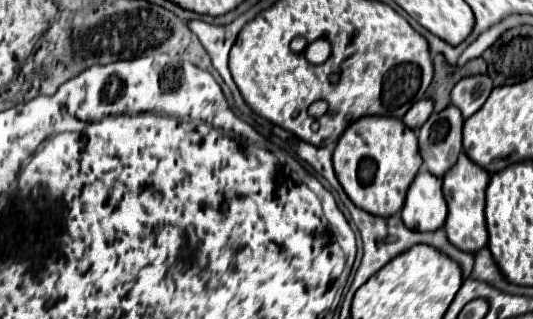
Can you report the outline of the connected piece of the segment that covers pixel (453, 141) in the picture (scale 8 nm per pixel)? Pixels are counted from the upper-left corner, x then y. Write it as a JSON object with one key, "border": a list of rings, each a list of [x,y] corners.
{"border":[[[455,105],[433,113],[419,131],[419,151],[423,165],[437,177],[443,177],[455,165],[461,153],[463,115]]]}

